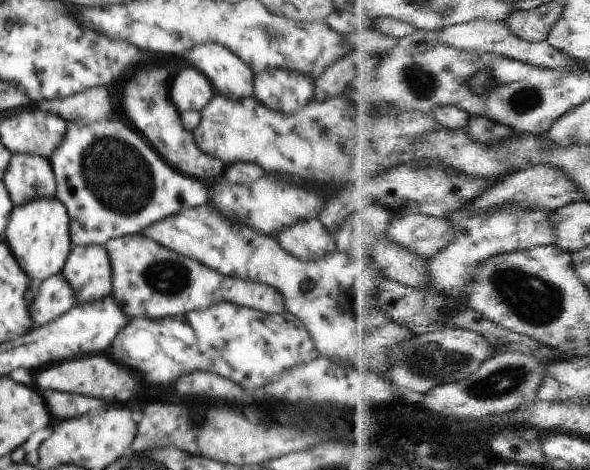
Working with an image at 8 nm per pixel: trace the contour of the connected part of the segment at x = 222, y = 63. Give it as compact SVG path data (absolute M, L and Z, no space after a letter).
M204 43L190 49L186 59L209 79L215 93L238 101L254 98L254 73L230 49L218 43Z

